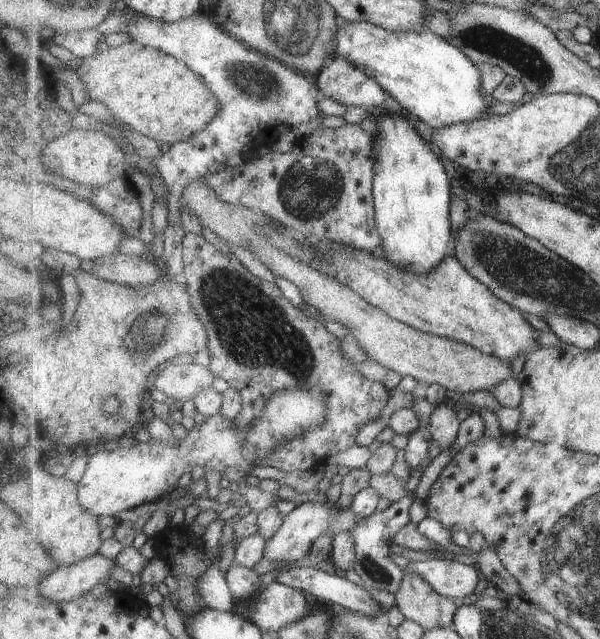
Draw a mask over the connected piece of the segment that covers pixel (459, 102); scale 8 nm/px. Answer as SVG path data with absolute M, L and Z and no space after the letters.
M349 22L338 30L336 46L333 46L329 57L331 56L346 58L348 62L352 62L356 68L380 83L410 114L436 130L490 116L489 104L495 99L490 94L482 94L482 72L477 63L460 50L460 47L454 46L442 36L436 36L429 29L422 32L390 31L371 22Z

